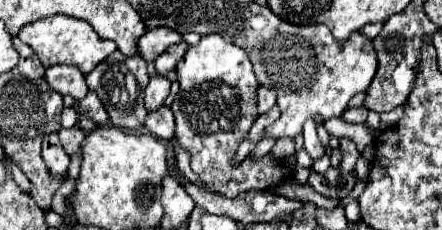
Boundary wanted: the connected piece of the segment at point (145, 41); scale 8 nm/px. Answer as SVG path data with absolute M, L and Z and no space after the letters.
M156 27L152 31L148 31L140 41L138 41L138 49L140 49L140 55L146 63L152 63L156 61L156 57L160 53L164 53L164 49L168 49L170 45L174 43L180 43L182 41L182 35L176 33L174 29L168 29L168 27Z

